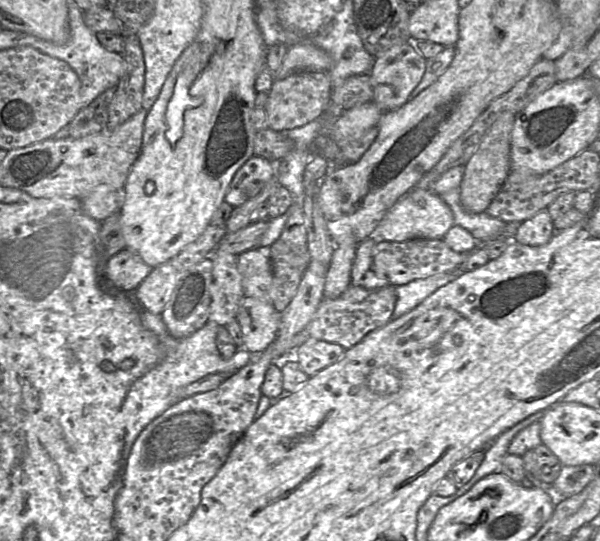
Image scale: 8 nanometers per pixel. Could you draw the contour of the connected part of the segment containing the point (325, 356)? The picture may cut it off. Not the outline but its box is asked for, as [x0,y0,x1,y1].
[292,340,345,377]

